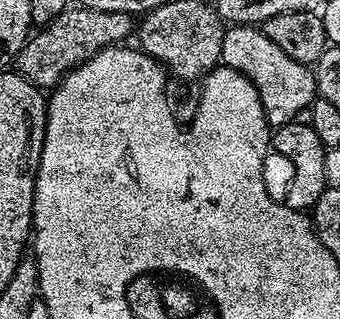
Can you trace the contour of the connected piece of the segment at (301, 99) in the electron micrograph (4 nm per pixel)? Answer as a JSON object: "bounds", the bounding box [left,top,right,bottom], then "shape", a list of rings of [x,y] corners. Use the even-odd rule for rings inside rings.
{"bounds":[222,25,317,127],"shape":[[[235,25],[223,35],[222,64],[244,73],[254,83],[267,116],[267,124],[278,127],[296,120],[302,111],[310,110],[317,97],[315,74],[308,66],[295,62],[276,43],[267,38],[262,28]]]}

